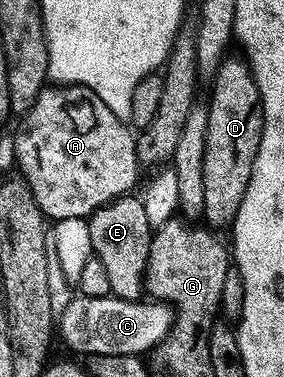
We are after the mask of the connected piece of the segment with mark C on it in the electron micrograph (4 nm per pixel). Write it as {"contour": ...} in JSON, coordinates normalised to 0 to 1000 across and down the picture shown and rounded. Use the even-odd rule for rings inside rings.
{"contour":[[[401,785],[377,790],[264,788],[243,817],[211,838],[225,859],[225,897],[254,928],[306,947],[335,944],[486,944],[546,931],[592,897],[620,854],[620,825],[588,804],[546,796],[458,801]],[[296,859],[296,870],[289,865]],[[296,875],[296,902],[268,902]]]}

